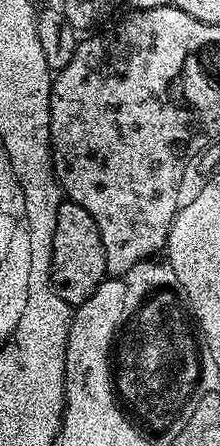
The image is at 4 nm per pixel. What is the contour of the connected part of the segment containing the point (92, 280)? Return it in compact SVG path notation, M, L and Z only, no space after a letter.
M62 202L58 206L58 218L54 226L54 246L52 247L52 283L51 288L62 302L79 306L98 290L106 278L106 250L102 246L102 234L94 226L87 210L71 202Z

